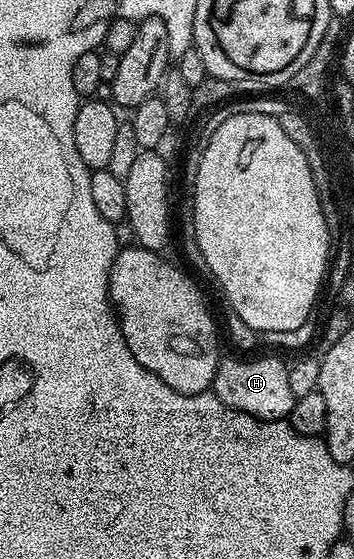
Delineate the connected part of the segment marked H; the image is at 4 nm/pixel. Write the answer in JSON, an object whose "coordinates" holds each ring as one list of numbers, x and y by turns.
{"coordinates":[[220,358,213,394,225,405,258,419,287,419,296,401,293,389,289,389,287,369,288,364,279,359]]}

